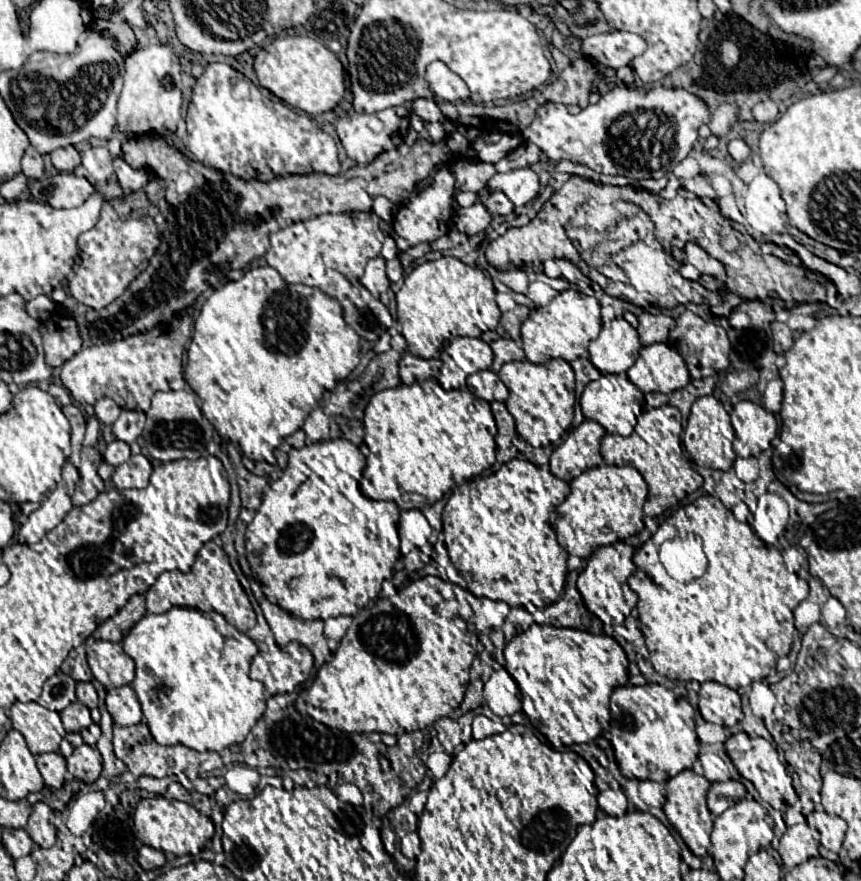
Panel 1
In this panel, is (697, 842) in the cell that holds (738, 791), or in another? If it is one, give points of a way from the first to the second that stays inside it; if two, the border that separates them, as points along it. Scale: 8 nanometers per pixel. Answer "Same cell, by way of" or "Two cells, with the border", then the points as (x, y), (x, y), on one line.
Two cells, with the border (711, 784), (707, 792), (707, 806), (710, 810), (710, 813), (714, 817)

